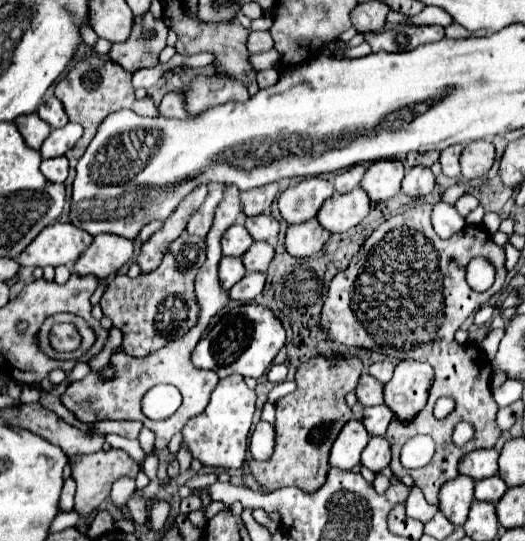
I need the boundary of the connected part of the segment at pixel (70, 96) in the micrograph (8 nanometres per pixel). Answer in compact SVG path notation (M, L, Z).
M91 56L85 62L77 62L73 68L69 68L69 72L57 82L55 96L63 102L63 108L69 116L69 122L79 122L85 130L81 140L65 154L67 158L77 158L77 160L83 156L85 148L89 146L89 142L93 140L93 136L97 132L97 126L103 122L105 116L109 116L121 108L131 108L133 112L137 112L141 116L153 116L153 118L159 116L159 112L149 96L143 100L135 98L133 86L131 86L131 72L123 70L115 62L107 62L97 56Z

